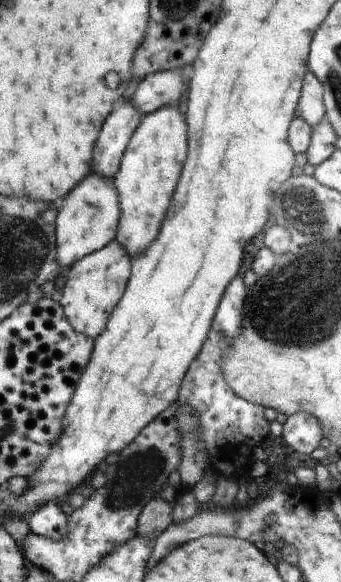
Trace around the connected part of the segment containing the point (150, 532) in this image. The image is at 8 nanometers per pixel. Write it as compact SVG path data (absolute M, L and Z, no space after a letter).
M162 497L150 500L141 512L140 522L137 523L137 535L148 538L148 544L153 547L158 536L173 522L171 514L171 504Z

